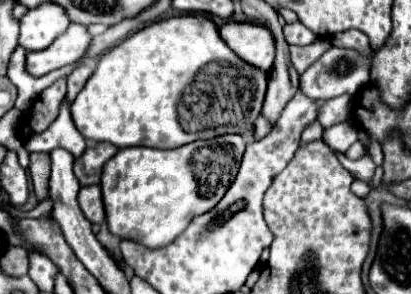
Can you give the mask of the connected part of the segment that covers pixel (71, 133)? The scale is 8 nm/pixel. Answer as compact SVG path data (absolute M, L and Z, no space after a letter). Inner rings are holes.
M63 100L59 116L51 124L51 128L41 132L41 134L33 134L25 142L25 148L29 152L37 152L37 150L51 152L53 148L63 148L63 150L71 152L75 158L79 158L85 152L85 148L87 148L85 146L85 138L75 128L75 124L71 120L71 114L69 114L69 106L67 106L65 100Z

